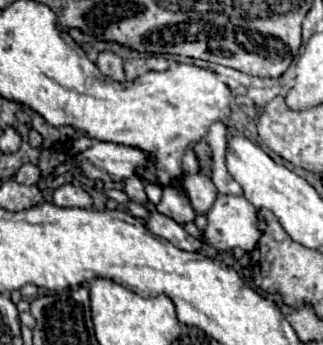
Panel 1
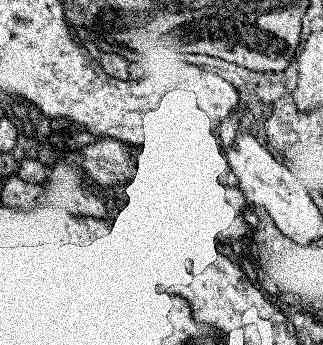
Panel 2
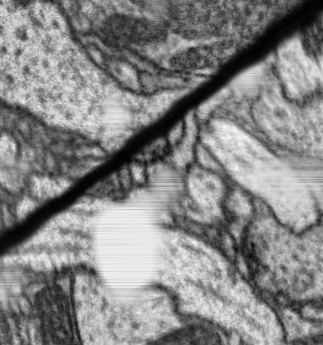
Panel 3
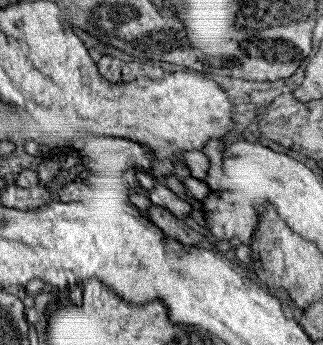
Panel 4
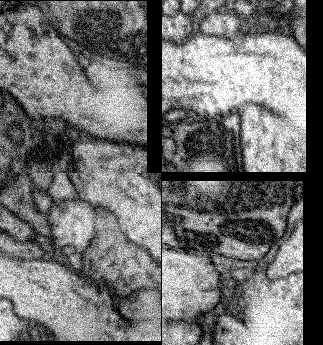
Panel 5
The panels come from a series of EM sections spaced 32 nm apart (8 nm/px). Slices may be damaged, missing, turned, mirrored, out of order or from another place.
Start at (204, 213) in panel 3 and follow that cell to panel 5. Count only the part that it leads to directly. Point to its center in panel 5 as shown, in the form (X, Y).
(73, 225)

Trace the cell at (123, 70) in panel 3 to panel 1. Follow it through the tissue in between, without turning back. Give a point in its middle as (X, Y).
(112, 66)

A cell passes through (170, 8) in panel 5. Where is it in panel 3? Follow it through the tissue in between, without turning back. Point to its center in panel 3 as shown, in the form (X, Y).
(40, 187)

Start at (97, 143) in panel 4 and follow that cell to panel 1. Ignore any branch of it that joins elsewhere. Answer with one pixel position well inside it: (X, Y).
(111, 163)

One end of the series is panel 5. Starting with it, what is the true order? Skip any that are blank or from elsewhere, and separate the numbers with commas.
5, 4, 1, 2, 3

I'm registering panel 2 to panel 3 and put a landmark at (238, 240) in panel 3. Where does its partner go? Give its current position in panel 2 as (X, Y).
(246, 249)

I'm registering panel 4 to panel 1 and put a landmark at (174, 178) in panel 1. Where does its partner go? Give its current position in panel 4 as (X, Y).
(167, 174)

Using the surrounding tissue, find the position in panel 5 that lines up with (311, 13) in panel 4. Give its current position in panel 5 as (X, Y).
(286, 195)

